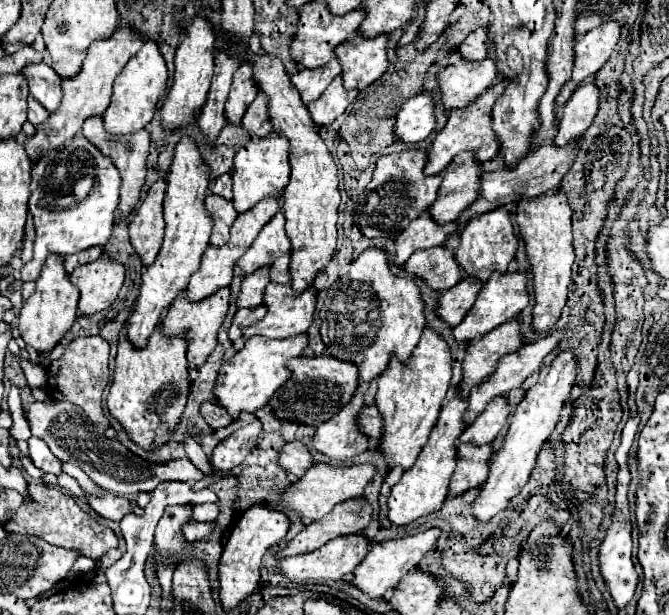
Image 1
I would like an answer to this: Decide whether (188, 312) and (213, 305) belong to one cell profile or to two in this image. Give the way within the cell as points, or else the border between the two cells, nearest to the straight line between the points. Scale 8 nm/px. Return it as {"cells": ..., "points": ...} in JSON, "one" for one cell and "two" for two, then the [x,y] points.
{"cells":"one","points":[[210,315]]}

